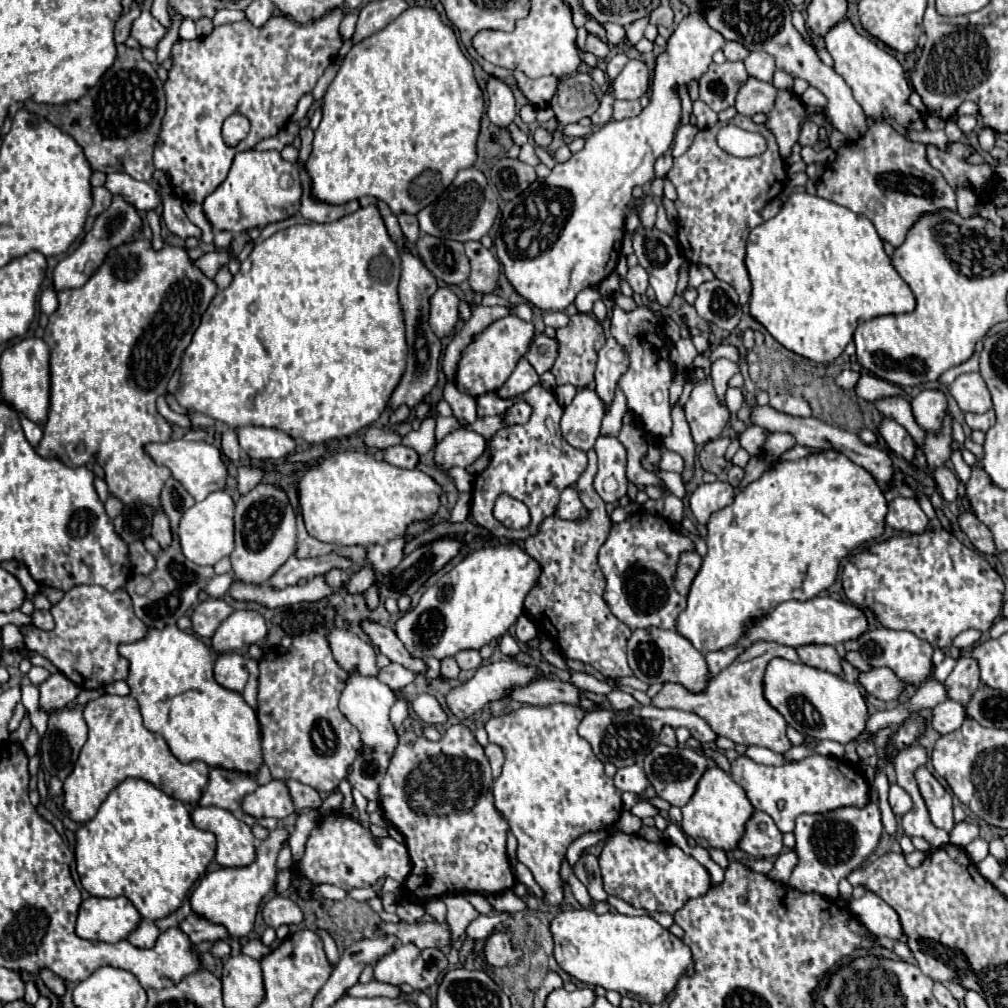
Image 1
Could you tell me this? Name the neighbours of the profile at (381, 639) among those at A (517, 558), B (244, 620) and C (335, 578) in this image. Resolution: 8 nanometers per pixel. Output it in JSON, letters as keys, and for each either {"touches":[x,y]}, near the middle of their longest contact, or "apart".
{"A":{"touches":[404,646]},"B":"apart","C":"apart"}

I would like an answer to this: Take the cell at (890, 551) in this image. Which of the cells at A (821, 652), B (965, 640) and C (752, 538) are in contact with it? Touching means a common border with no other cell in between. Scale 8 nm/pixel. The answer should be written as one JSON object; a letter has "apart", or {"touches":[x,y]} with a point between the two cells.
{"A":"apart","B":{"touches":[962,632]},"C":{"touches":[841,567]}}

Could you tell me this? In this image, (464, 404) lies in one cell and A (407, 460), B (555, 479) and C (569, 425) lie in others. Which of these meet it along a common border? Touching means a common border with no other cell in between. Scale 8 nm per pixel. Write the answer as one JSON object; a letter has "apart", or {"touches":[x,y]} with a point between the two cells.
{"A":"apart","B":{"touches":[475,407]},"C":"apart"}

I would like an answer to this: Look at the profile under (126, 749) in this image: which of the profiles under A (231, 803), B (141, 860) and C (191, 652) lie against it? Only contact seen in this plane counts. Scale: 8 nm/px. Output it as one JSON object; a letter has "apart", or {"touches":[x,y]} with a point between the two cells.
{"A":{"touches":[205,786]},"B":{"touches":[143,780]},"C":{"touches":[163,737]}}

